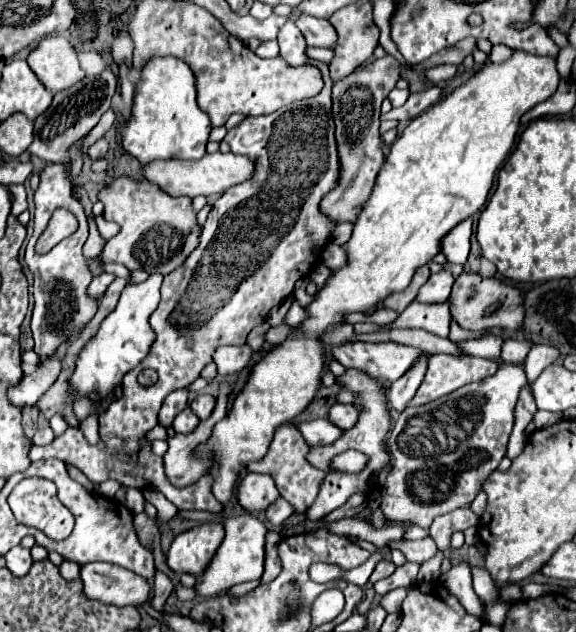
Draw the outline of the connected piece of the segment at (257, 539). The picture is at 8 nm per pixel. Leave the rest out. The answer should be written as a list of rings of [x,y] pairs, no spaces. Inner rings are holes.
[[[179,510],[178,515],[183,519],[193,520],[197,523],[211,523],[218,520],[225,527],[224,547],[218,547],[214,559],[208,563],[204,573],[196,577],[194,589],[196,589],[198,597],[214,597],[214,595],[228,591],[236,583],[254,581],[254,579],[262,577],[262,571],[264,571],[264,537],[266,537],[268,529],[254,515],[246,513],[238,517],[224,518],[218,513],[183,510]]]

